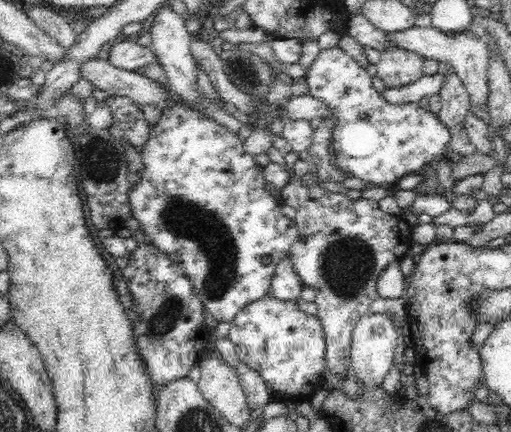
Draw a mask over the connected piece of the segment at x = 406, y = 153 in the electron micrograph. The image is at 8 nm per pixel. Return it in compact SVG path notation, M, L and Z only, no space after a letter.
M339 46L321 50L319 56L306 69L304 82L310 88L309 94L327 105L327 117L335 119L333 138L331 138L331 163L335 163L346 177L358 178L367 183L396 186L406 175L415 173L422 167L445 155L450 139L448 128L436 114L427 111L417 103L389 104L381 93L371 86L372 76L359 63L355 62Z

